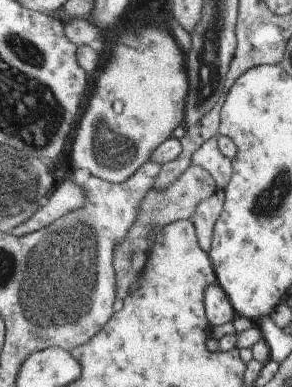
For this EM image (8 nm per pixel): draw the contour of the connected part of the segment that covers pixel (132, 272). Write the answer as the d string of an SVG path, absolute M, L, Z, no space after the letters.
M196 164L189 166L164 188L151 186L144 193L139 203L134 222L127 229L124 237L113 245L112 267L115 273L114 293L116 301L122 301L129 293L129 288L135 283L139 272L147 261L149 251L149 234L170 222L188 220L194 206L205 197L215 192L214 180L206 170Z

